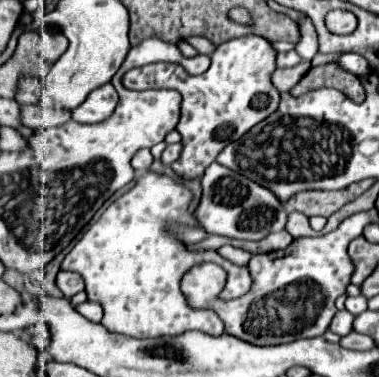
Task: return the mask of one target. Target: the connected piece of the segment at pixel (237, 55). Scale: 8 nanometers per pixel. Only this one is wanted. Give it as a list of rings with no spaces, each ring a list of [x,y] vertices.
[[[241,36],[241,38],[231,38],[217,46],[217,50],[211,54],[211,66],[207,72],[201,76],[189,76],[183,66],[179,64],[167,64],[167,62],[157,62],[157,64],[147,64],[141,68],[133,68],[123,76],[123,86],[135,88],[135,90],[145,90],[153,86],[153,78],[161,78],[163,88],[173,88],[179,90],[183,96],[181,104],[181,118],[177,124],[177,132],[181,134],[183,150],[181,156],[171,164],[173,172],[181,176],[183,180],[193,180],[201,178],[205,168],[217,158],[217,154],[231,142],[239,140],[247,130],[251,130],[255,124],[259,124],[263,118],[275,112],[279,106],[279,92],[271,82],[271,74],[275,72],[275,50],[271,44],[261,38],[261,36]]]

